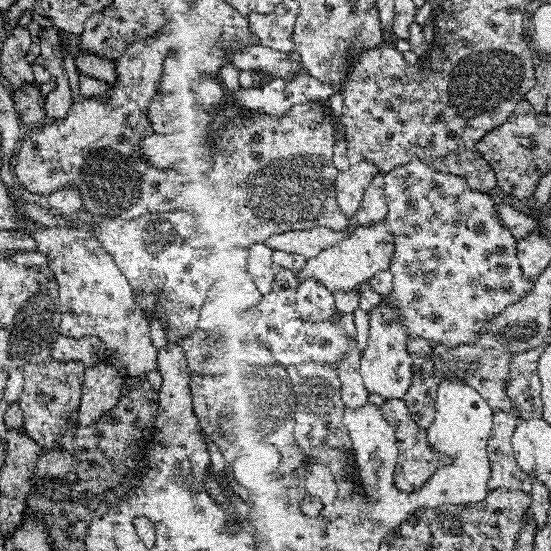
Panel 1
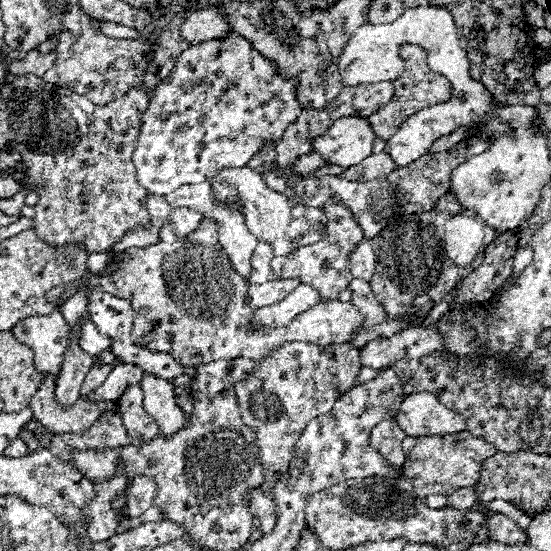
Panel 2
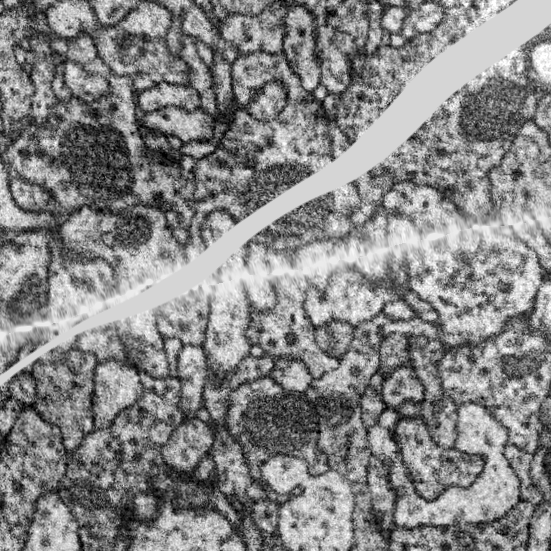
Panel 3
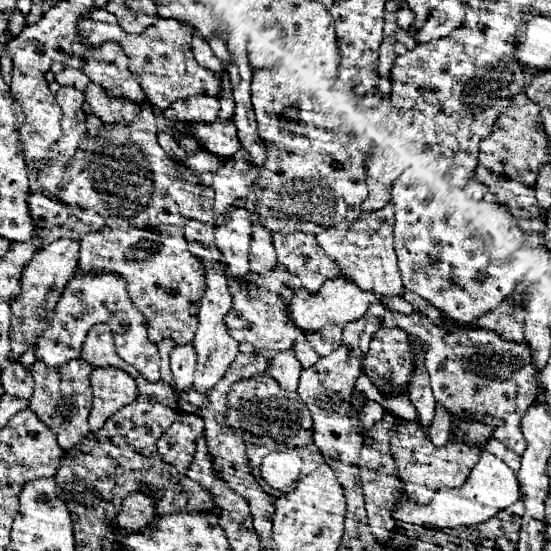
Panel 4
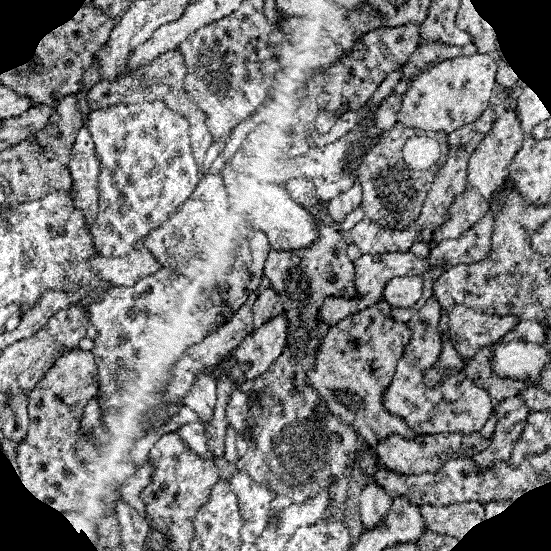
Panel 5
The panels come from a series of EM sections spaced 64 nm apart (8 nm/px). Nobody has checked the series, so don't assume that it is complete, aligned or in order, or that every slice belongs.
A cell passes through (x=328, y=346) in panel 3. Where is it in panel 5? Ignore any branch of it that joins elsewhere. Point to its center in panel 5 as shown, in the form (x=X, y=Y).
(x=303, y=190)

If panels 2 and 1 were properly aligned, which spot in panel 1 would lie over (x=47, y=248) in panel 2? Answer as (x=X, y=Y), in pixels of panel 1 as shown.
(x=361, y=53)

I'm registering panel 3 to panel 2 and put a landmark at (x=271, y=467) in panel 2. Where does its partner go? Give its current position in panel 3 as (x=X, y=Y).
(x=76, y=213)

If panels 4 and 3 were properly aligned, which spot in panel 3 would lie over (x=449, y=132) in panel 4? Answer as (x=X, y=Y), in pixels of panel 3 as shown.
(x=458, y=156)

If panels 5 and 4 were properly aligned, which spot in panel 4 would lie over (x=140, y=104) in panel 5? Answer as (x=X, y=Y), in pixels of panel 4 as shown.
(x=505, y=289)

